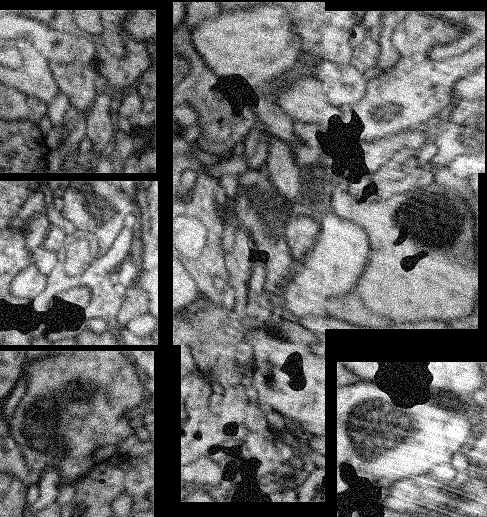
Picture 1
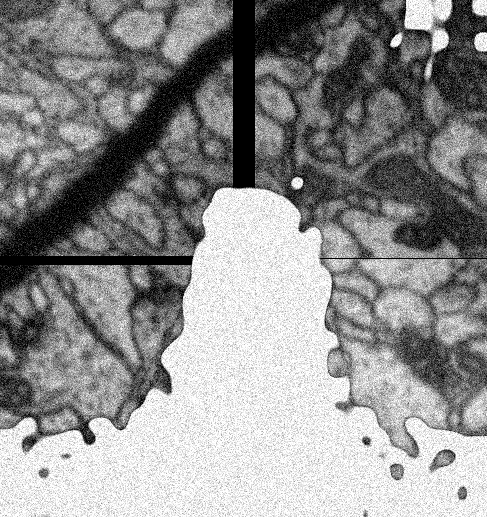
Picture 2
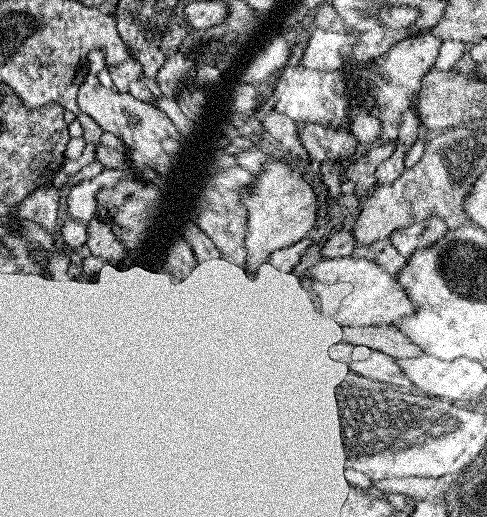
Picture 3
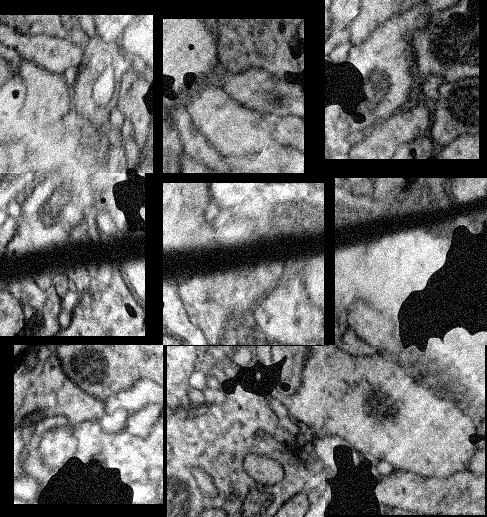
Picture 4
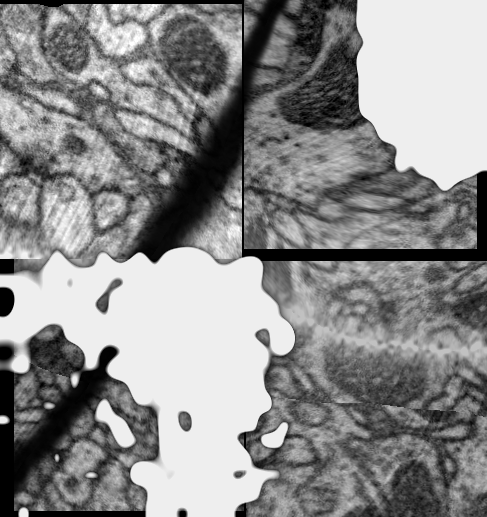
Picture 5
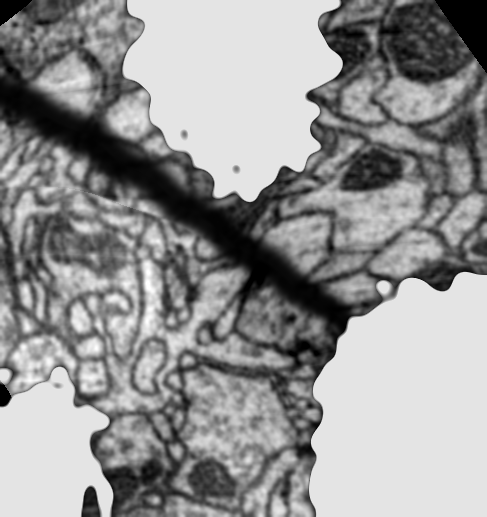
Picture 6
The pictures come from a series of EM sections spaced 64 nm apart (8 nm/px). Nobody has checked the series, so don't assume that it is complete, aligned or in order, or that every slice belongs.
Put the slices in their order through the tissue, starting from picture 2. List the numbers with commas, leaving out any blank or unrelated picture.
2, 4, 6, 1, 5, 3

